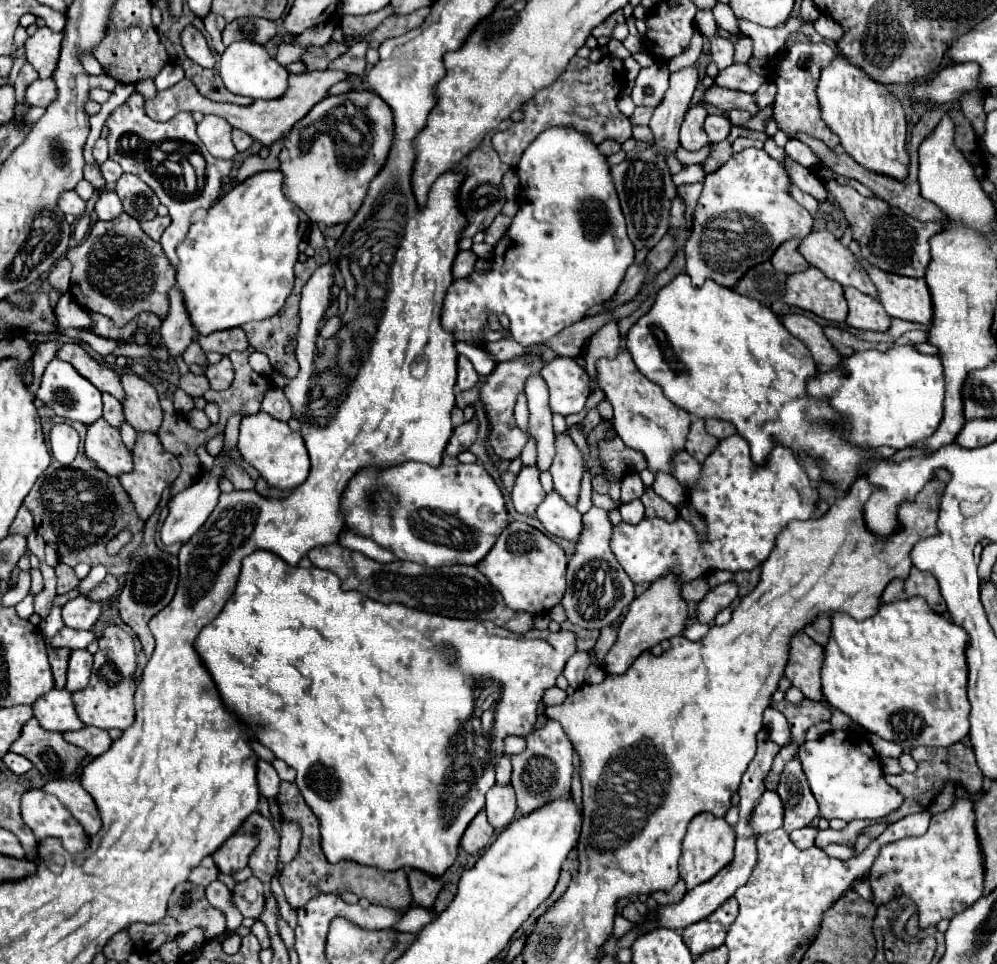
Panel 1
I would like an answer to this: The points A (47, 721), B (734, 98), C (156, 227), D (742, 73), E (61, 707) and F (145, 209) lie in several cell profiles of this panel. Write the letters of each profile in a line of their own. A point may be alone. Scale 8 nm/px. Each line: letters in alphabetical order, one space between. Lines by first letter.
A E
B
C
D
F

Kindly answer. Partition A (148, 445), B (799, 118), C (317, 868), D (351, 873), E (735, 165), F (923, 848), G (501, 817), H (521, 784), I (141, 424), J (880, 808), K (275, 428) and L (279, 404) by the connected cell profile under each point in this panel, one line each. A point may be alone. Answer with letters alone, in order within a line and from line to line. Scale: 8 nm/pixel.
A
B
C D
E
F
G
H
I
J
K
L

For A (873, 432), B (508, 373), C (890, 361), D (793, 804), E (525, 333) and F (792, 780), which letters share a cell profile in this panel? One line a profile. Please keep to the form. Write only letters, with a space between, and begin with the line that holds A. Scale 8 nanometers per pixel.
A C
B
D F
E

